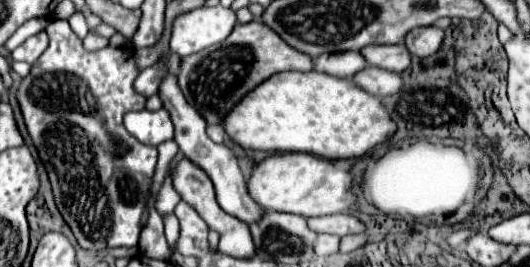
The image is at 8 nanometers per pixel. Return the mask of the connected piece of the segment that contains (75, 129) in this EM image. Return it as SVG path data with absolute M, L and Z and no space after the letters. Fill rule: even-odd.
M53 19L45 31L49 35L49 47L33 63L31 73L21 81L17 101L31 141L45 165L55 205L63 221L71 227L81 249L99 251L107 247L135 247L137 235L143 227L141 215L147 207L157 163L157 149L139 143L123 125L123 115L127 111L141 111L147 103L147 99L133 87L139 75L135 53L129 47L87 51L65 19ZM127 239L133 239L133 245L129 245Z

